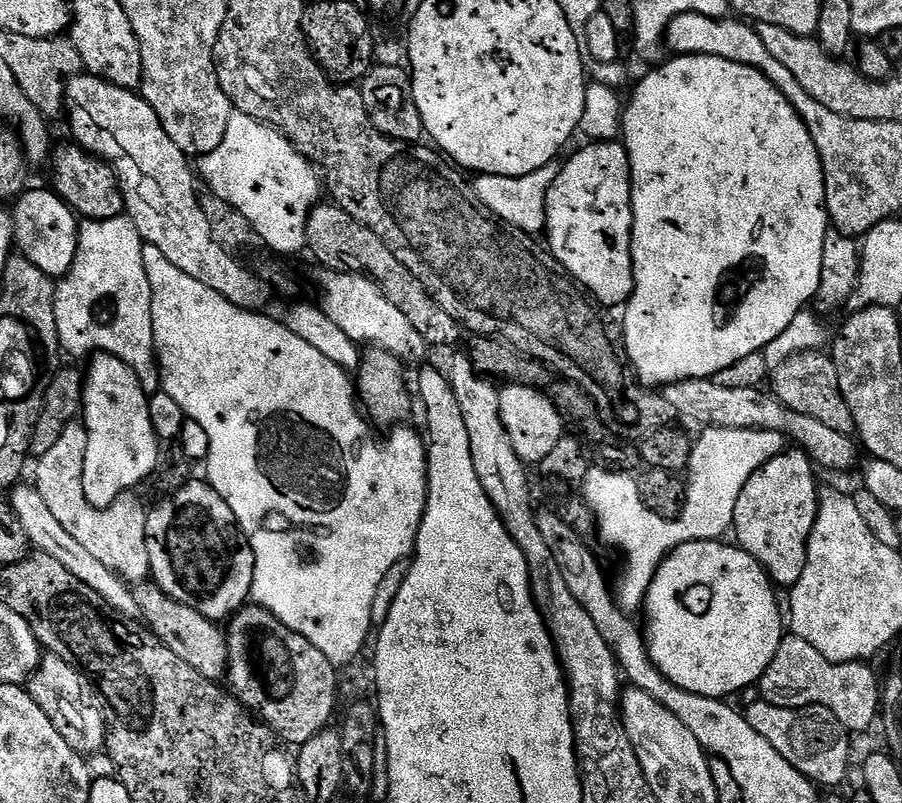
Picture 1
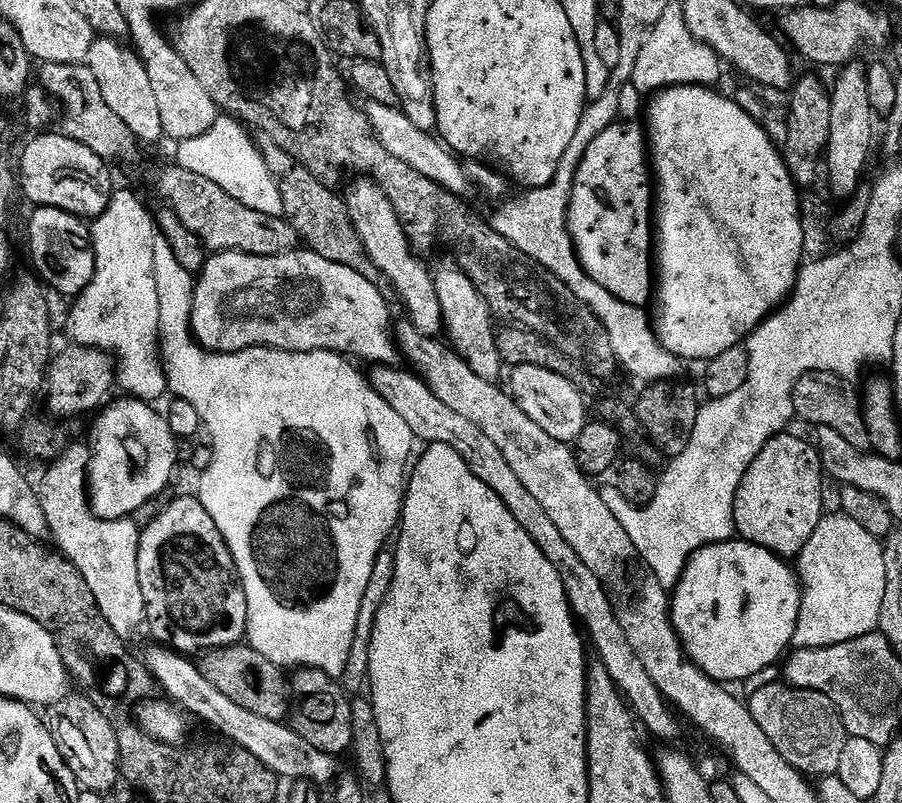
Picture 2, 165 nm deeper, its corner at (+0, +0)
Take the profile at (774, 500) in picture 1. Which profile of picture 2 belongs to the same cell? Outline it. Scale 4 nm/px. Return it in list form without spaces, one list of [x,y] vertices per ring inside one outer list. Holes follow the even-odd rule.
[[[781,434],[774,437],[754,458],[748,472],[742,478],[740,488],[736,491],[736,501],[732,511],[732,523],[739,539],[749,540],[752,544],[762,546],[781,558],[799,557],[800,551],[810,542],[818,522],[824,519],[824,480],[819,451],[811,443],[799,440],[796,436]]]

